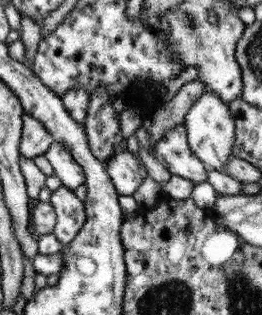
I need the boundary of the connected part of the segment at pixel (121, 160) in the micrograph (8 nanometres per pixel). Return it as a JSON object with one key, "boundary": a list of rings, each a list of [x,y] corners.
{"boundary":[[[127,149],[109,158],[105,167],[119,195],[133,195],[148,177],[144,165]]]}

